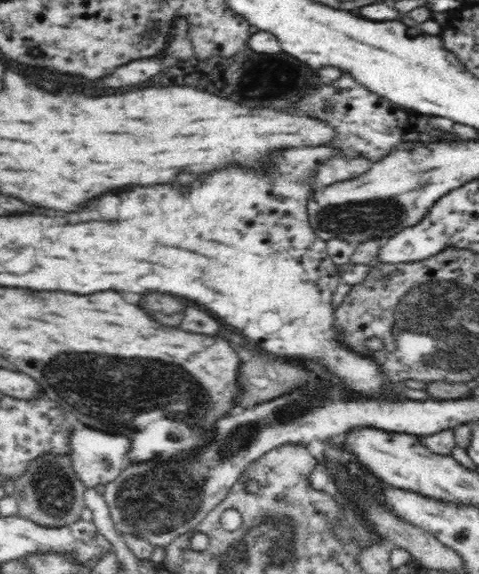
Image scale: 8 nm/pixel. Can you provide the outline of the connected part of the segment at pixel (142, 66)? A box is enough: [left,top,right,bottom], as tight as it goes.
[101,50,167,89]

